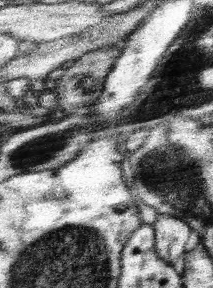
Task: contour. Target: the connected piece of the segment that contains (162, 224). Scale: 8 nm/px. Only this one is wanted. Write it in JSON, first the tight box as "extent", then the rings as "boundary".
{"extent":[153,214,193,266],"boundary":[[[169,214],[158,215],[153,227],[160,258],[167,260],[172,266],[181,265],[193,228],[181,218]]]}

